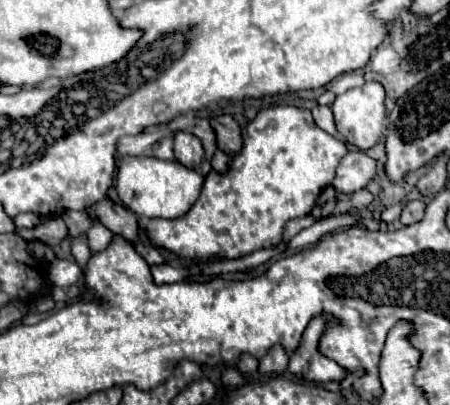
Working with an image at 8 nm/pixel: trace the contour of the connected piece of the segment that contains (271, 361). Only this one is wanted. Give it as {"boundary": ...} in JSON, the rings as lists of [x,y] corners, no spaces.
{"boundary":[[[273,347],[273,351],[269,351],[269,355],[265,355],[265,359],[259,361],[259,373],[261,375],[283,375],[287,371],[287,363],[289,357],[281,347]]]}

